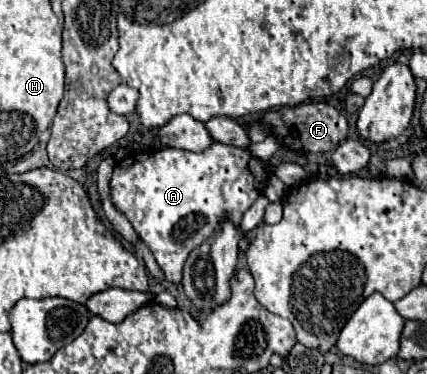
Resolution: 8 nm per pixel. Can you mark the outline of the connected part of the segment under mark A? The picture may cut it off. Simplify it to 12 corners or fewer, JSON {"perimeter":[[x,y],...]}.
{"perimeter":[[275,137],[131,153],[117,211],[181,283],[221,221],[239,227]]}

